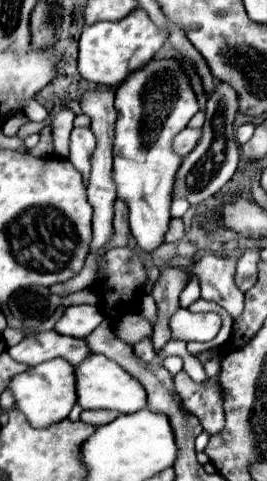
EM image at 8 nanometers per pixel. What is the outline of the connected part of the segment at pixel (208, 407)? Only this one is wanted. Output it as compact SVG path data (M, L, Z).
M182 370L174 376L174 388L182 400L182 406L200 420L204 432L214 436L224 430L222 392L216 382L214 384L196 384Z

